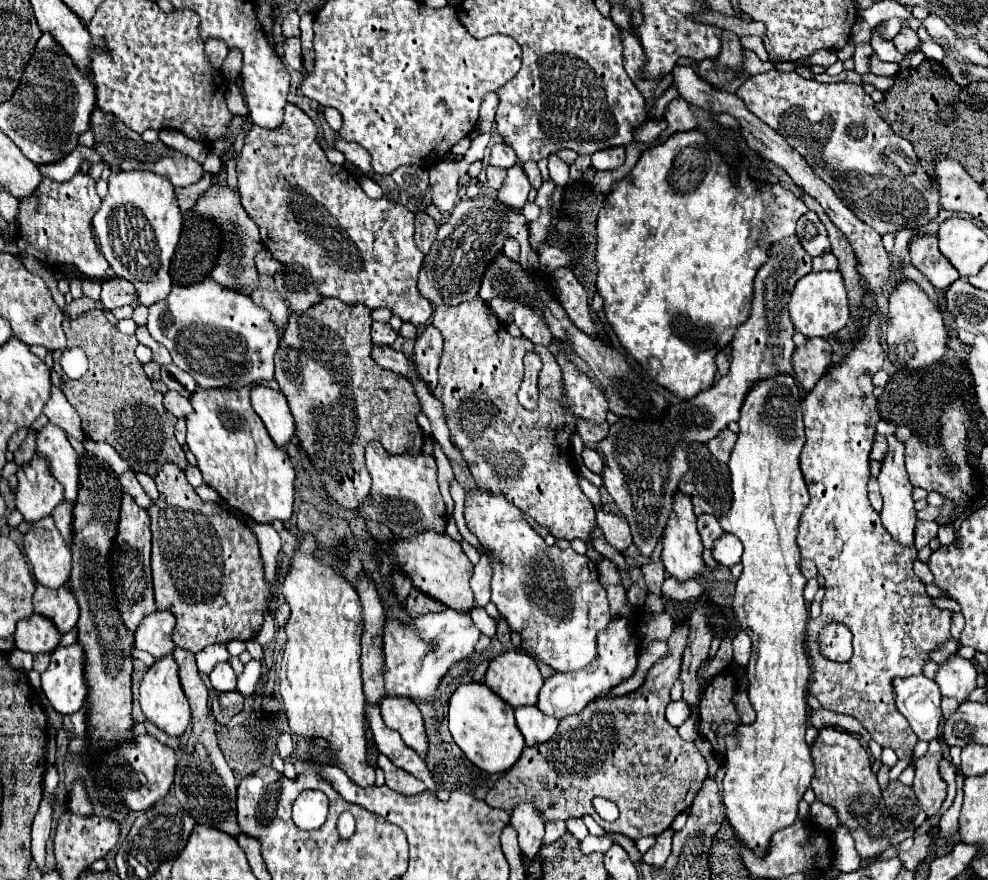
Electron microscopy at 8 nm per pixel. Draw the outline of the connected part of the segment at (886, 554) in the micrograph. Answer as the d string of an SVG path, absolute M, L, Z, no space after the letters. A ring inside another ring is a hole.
M872 304L868 324L862 326L860 336L854 340L852 352L848 352L840 364L830 368L822 376L818 386L802 400L806 444L800 454L800 468L810 492L810 504L800 518L798 546L802 550L802 558L808 558L816 564L818 574L824 576L826 588L822 600L822 614L818 620L810 620L806 630L808 652L814 670L810 694L816 696L822 708L826 710L854 716L882 748L892 748L898 754L898 758L914 758L914 746L918 738L908 726L908 720L898 712L894 704L896 690L892 682L896 678L922 674L924 664L930 660L930 654L952 638L950 624L954 612L934 606L934 598L926 594L926 584L914 574L912 568L916 560L916 550L900 548L892 540L892 536L888 536L880 522L880 514L872 510L868 502L870 452L876 436L876 424L880 422L872 376L882 368L886 358L880 342L880 318L882 314L878 306ZM828 624L844 624L850 628L854 636L854 654L848 662L834 662L822 658L818 630L822 630Z

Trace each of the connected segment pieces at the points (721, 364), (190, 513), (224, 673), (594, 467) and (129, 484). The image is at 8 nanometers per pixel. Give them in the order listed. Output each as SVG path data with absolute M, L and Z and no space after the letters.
M726 346L724 350L718 352L716 366L718 366L718 372L720 374L728 374L728 370L730 370L730 346Z
M164 464L156 474L160 498L146 510L152 520L152 578L156 608L176 616L172 640L178 648L200 652L208 644L226 644L230 640L252 640L264 622L270 600L270 586L264 578L264 562L256 534L240 518L220 504L204 502L188 484L186 472L176 464Z
M228 662L216 664L216 668L210 672L210 684L218 692L232 692L236 690L236 674Z
M584 448L584 452L582 452L582 460L584 460L584 464L586 464L586 466L588 466L592 472L602 474L604 460L600 458L600 454L598 454L596 450L592 450L592 448Z
M126 470L118 480L120 480L120 484L122 484L122 492L130 494L138 506L148 508L148 506L152 504L152 502L150 502L150 498L146 496L146 492L142 490L142 486L136 482L136 476L134 476L134 472L132 472L132 470Z

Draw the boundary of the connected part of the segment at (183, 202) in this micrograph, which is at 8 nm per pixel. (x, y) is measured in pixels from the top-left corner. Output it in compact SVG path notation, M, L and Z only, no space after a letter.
M204 172L202 180L192 184L192 186L175 188L175 194L178 202L180 202L180 210L186 212L194 206L194 202L198 200L200 194L204 194L204 190L208 190L208 186L214 182L214 178L210 176L210 172Z

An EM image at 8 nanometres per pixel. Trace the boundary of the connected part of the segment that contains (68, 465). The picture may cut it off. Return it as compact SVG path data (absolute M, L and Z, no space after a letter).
M46 424L38 432L38 454L50 458L50 470L54 478L64 486L66 500L74 502L80 488L80 456L72 448L68 434L54 426Z

